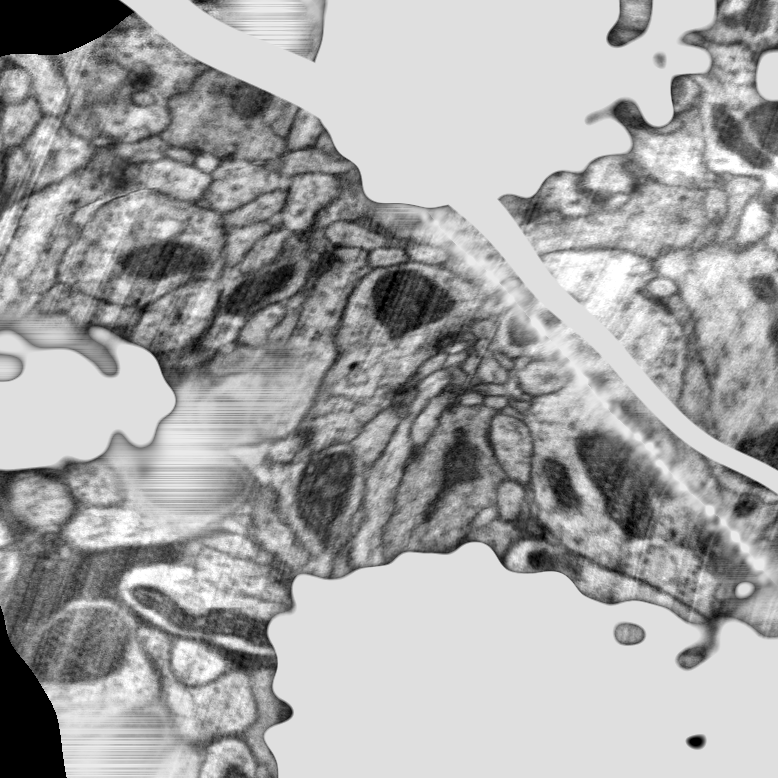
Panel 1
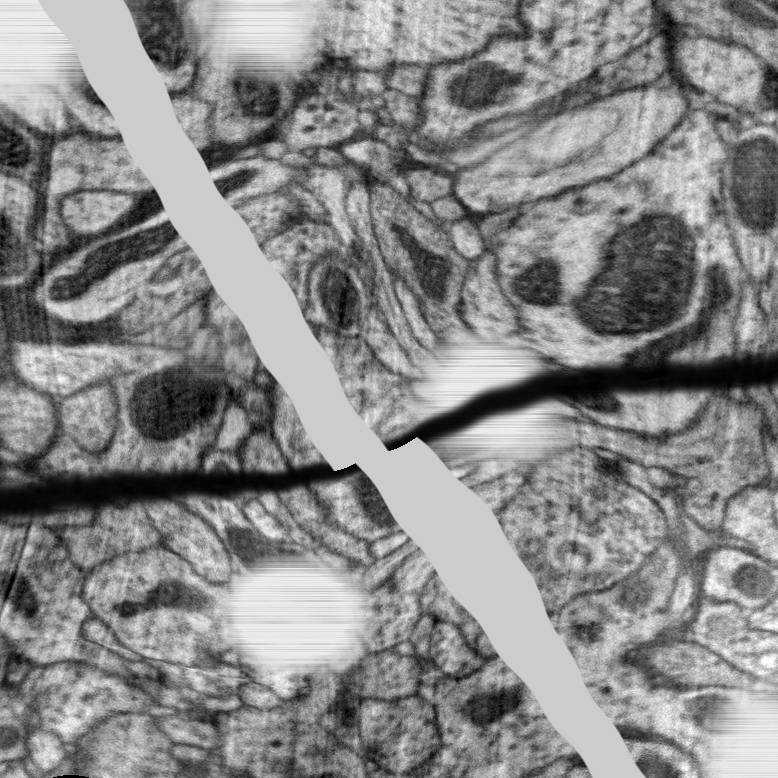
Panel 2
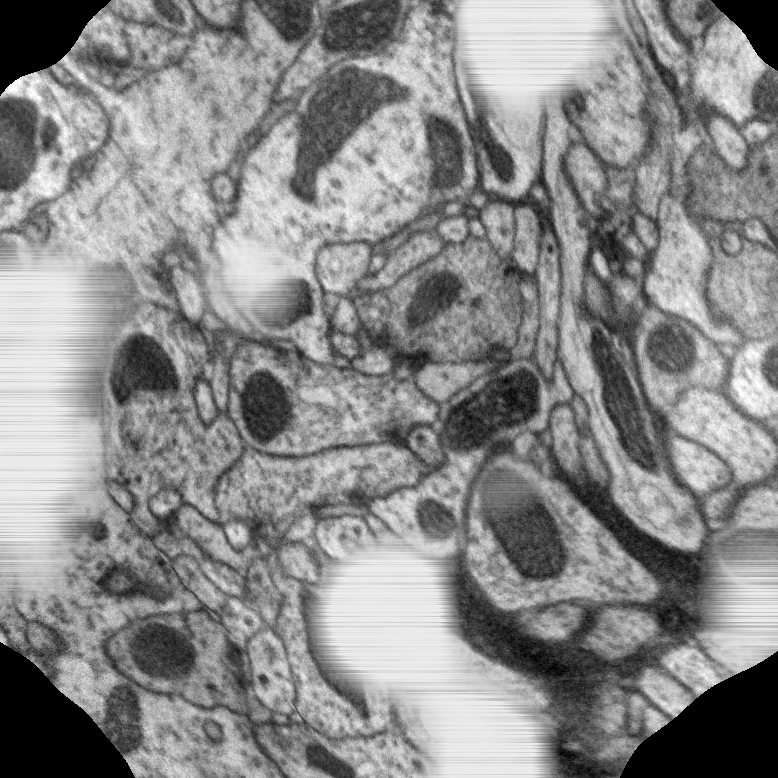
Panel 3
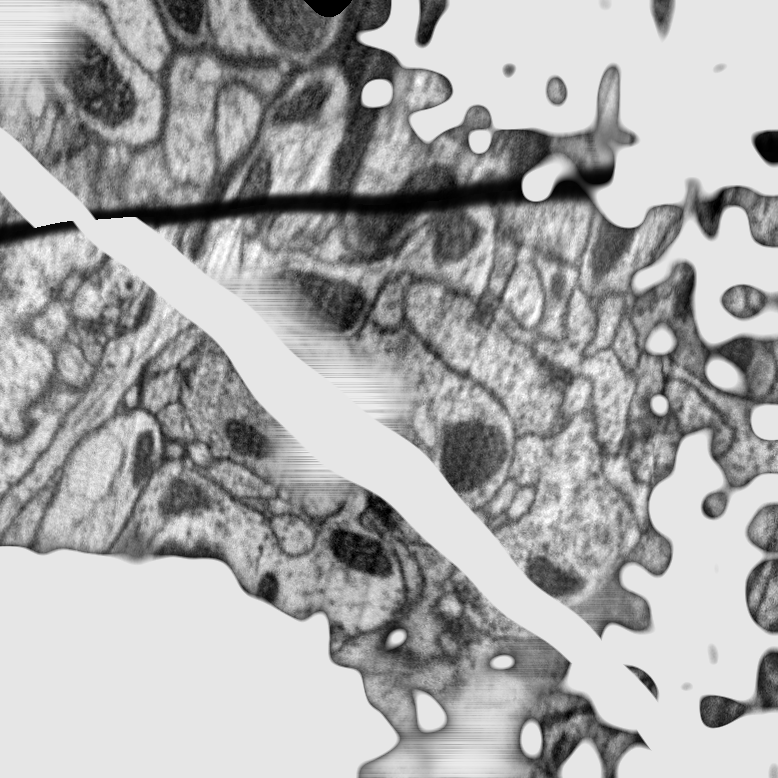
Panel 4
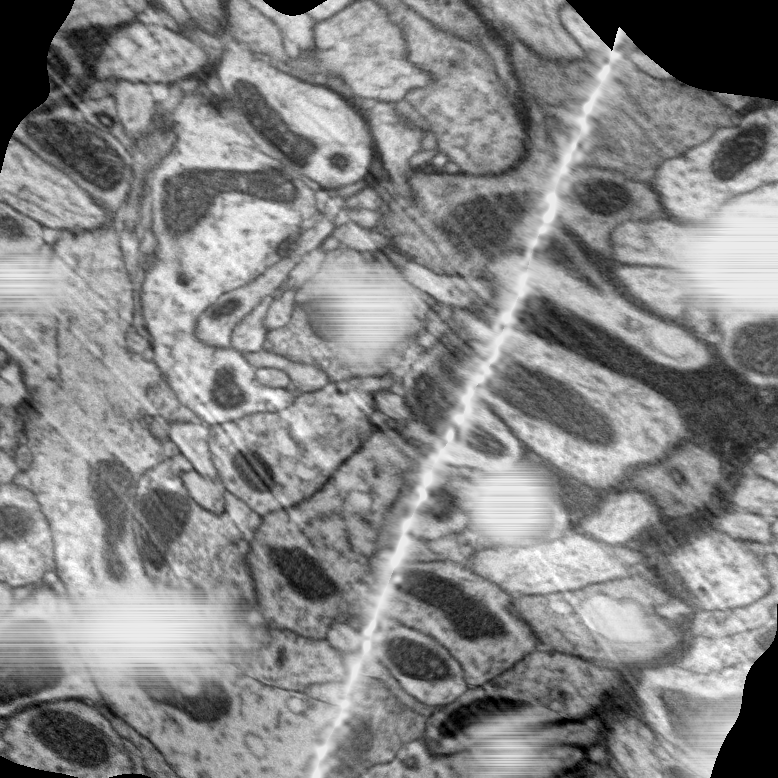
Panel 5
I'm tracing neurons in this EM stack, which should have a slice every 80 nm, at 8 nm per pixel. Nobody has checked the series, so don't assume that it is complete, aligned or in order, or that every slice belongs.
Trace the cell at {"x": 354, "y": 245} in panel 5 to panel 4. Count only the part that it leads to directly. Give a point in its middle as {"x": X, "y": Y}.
{"x": 171, "y": 420}

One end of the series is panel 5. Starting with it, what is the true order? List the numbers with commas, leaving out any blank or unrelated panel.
5, 3, 4, 1, 2

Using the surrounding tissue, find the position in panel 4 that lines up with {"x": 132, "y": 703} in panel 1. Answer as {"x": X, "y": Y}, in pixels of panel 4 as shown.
{"x": 210, "y": 3}

